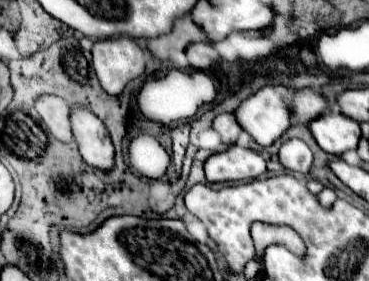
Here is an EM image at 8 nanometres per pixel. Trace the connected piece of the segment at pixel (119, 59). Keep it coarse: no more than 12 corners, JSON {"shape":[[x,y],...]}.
{"shape":[[130,37],[96,41],[92,67],[118,97],[144,73],[146,55]]}

